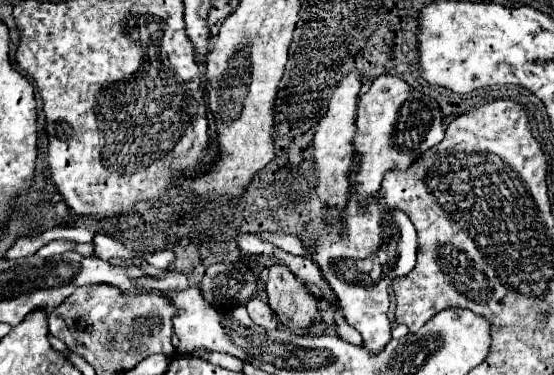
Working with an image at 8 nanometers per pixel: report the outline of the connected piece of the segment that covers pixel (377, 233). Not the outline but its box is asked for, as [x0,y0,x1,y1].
[259,75,445,355]

